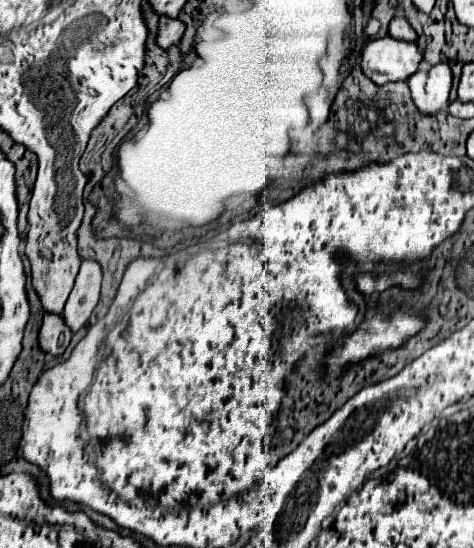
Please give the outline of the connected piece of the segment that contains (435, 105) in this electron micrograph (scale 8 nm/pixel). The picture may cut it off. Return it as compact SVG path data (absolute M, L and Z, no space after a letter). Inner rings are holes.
M437 64L427 74L415 72L407 82L411 88L413 102L425 114L435 114L449 104L453 74L447 64Z

